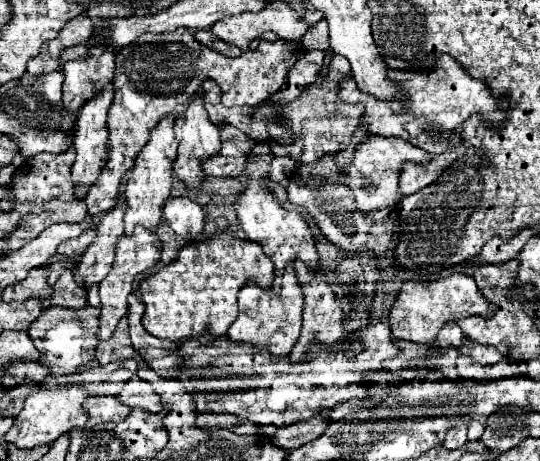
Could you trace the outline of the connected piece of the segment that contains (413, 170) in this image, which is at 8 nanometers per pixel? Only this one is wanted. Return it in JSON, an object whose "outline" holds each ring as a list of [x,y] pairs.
{"outline":[[[453,150],[443,152],[439,156],[433,156],[431,162],[427,162],[427,166],[419,166],[415,162],[405,162],[403,170],[399,172],[399,192],[403,196],[415,194],[421,188],[425,188],[427,184],[435,182],[437,176],[449,166],[453,164]]]}

